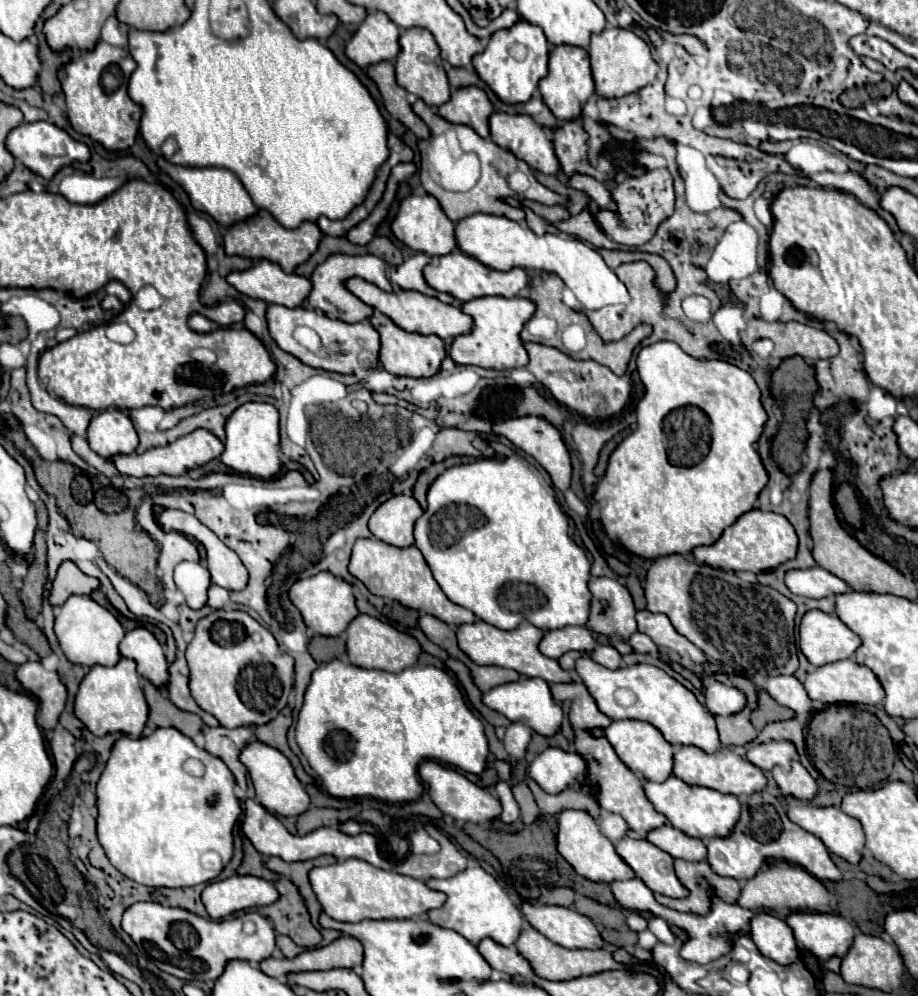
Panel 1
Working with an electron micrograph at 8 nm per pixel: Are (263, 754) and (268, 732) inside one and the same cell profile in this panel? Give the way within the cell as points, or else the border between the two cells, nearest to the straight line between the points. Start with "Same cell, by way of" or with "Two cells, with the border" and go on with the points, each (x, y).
Two cells, with the border (255, 740), (271, 745), (273, 748), (284, 753), (294, 766), (296, 777), (305, 786)

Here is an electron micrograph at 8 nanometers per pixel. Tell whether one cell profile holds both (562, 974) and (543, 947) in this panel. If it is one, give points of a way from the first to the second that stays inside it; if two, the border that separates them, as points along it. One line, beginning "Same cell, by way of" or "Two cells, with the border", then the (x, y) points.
Same cell, by way of (552, 962)

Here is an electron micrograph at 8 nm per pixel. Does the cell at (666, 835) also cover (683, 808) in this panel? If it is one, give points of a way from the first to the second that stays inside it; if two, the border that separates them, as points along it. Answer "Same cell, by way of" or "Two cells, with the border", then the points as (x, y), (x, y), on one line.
Two cells, with the border (668, 823), (670, 825), (673, 825), (676, 829), (682, 831), (682, 833), (688, 835), (688, 837), (693, 837), (696, 839), (706, 841)

